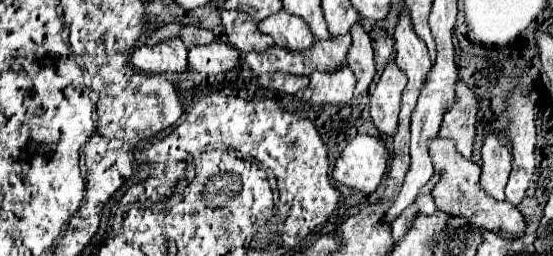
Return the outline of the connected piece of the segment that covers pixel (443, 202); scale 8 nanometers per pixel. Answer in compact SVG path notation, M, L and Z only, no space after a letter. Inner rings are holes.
M434 137L430 141L430 157L434 163L434 173L440 175L440 181L434 185L432 189L432 197L436 201L436 207L442 209L444 213L452 213L458 217L464 217L468 223L486 227L488 231L496 231L496 233L508 233L512 237L524 239L524 231L526 231L526 223L522 213L512 207L508 201L496 201L492 197L488 197L482 189L480 189L480 167L474 161L468 161L466 157L460 157L460 153L454 147L452 139L442 139L442 137Z

